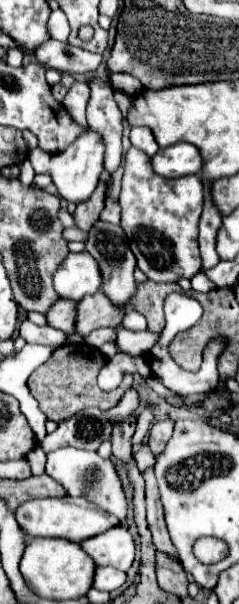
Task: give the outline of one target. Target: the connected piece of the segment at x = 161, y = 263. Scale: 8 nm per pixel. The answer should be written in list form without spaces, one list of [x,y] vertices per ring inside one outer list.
[[[131,148],[125,156],[125,174],[119,194],[121,206],[121,228],[125,230],[131,250],[137,258],[137,266],[153,282],[177,282],[179,278],[193,278],[201,272],[201,256],[197,246],[197,224],[203,210],[203,184],[197,176],[183,178],[161,178],[151,168],[151,158],[137,148]]]

